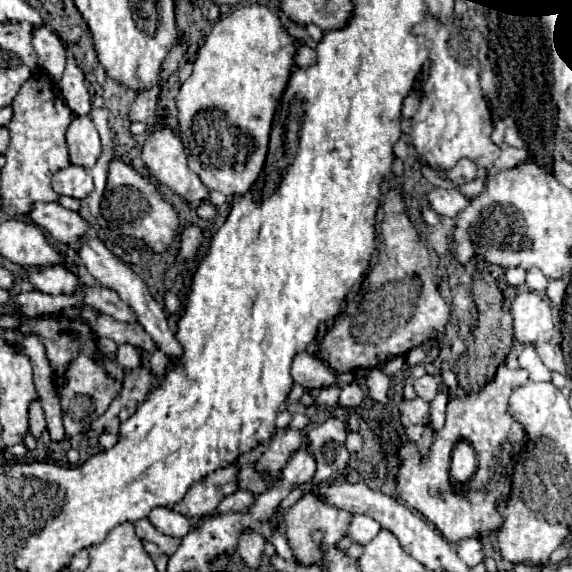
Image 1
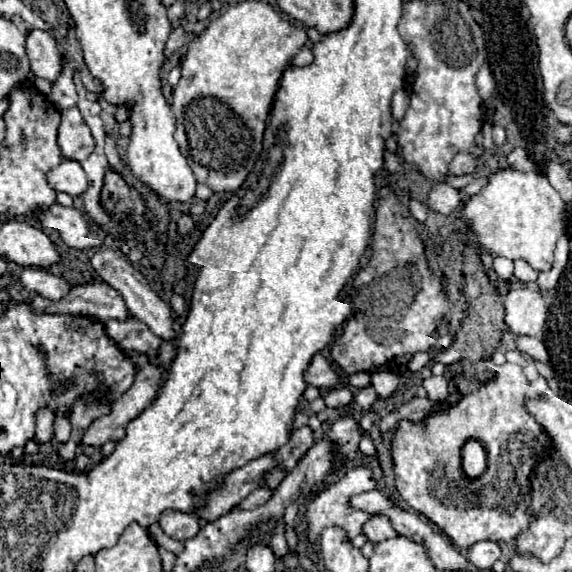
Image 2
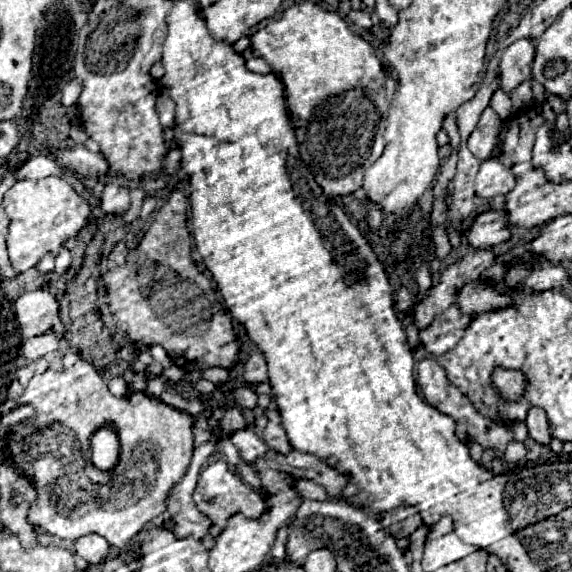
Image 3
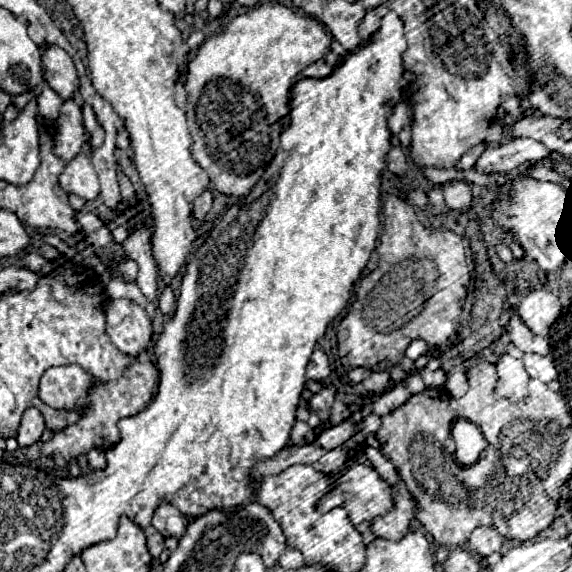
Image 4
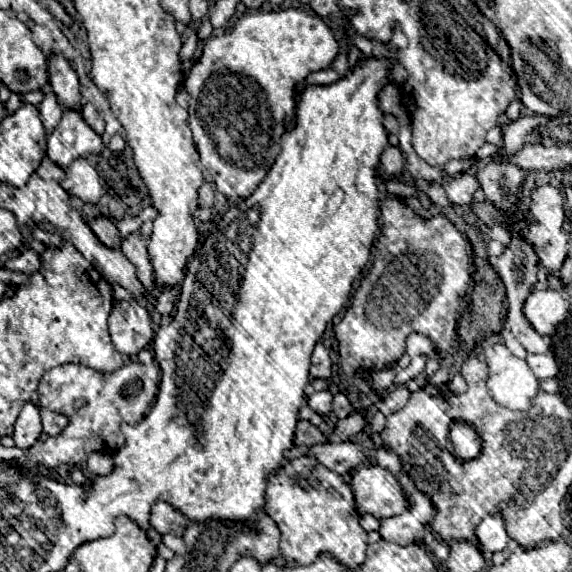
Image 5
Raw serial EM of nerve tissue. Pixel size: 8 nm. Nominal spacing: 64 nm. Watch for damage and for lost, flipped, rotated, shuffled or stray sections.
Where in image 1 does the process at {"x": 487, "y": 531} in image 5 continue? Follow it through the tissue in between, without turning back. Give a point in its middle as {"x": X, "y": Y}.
{"x": 473, "y": 552}

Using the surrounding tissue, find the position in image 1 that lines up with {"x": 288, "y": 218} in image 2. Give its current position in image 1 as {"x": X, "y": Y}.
{"x": 296, "y": 221}

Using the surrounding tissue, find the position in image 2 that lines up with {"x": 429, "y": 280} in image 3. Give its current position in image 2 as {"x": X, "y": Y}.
{"x": 150, "y": 283}

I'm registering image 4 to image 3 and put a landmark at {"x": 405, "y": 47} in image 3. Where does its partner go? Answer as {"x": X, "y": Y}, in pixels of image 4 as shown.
{"x": 166, "y": 47}

